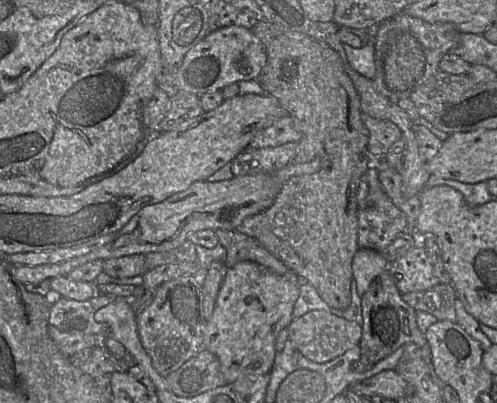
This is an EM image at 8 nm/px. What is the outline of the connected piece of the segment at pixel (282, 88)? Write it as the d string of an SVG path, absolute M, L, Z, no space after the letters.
M261 20L256 23L251 28L251 31L261 41L266 52L266 63L261 70L258 81L264 90L264 93L274 97L279 102L281 107L286 111L286 114L292 118L295 129L301 133L301 139L298 142L296 154L291 162L302 164L317 157L321 160L321 168L313 174L299 175L289 178L283 184L273 204L267 210L245 218L236 230L259 241L268 252L283 262L290 271L295 272L301 280L306 280L310 283L329 307L337 310L345 310L351 303L350 284L352 281L352 260L354 254L359 249L357 241L359 211L357 205L357 191L362 175L374 161L367 149L369 131L364 125L364 115L361 111L358 93L351 79L345 72L340 57L325 43L319 42L305 34L291 31L277 24L270 23L266 20Z

